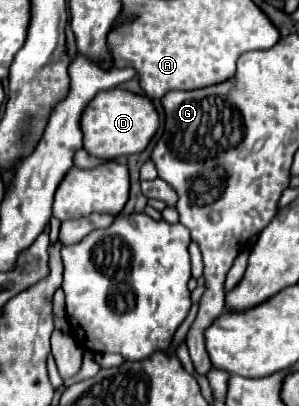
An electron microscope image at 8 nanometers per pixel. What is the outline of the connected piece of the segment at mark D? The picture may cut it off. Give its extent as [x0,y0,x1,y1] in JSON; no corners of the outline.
[79,89,159,159]

